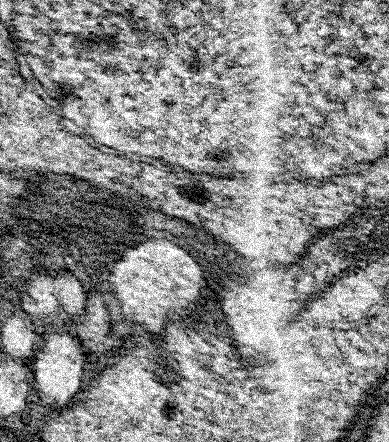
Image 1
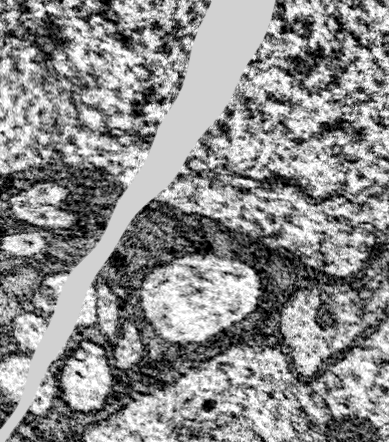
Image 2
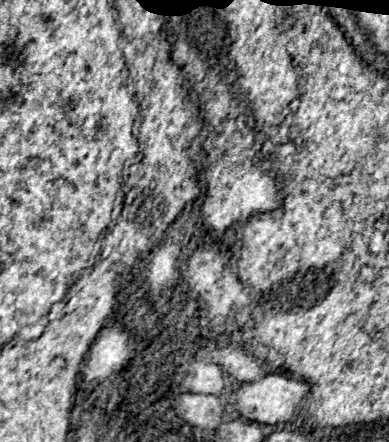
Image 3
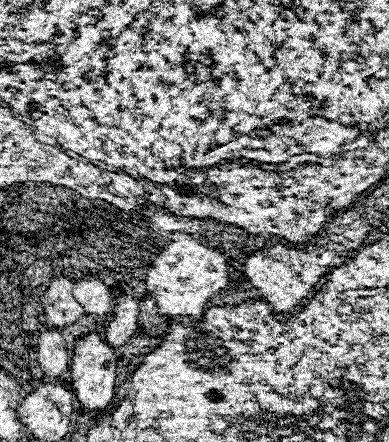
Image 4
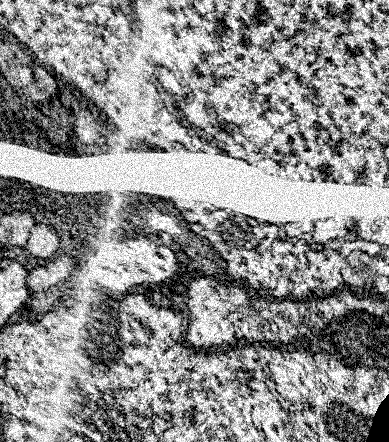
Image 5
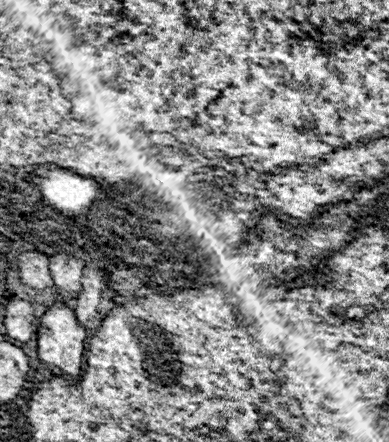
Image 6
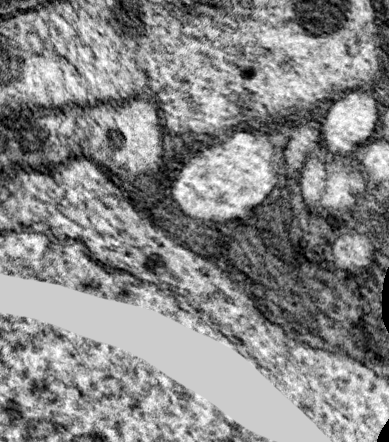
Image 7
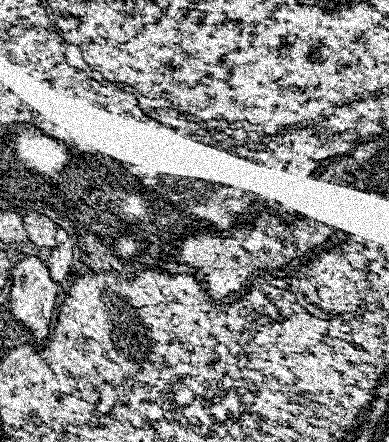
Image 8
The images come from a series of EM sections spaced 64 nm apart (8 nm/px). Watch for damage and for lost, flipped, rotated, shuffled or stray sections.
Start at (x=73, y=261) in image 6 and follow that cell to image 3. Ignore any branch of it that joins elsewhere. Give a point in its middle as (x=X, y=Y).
(x=207, y=377)

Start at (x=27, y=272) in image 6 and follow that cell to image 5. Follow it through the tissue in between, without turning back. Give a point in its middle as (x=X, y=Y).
(x=16, y=226)

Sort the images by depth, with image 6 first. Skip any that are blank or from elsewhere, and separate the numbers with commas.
6, 8, 3, 5, 4, 1, 7, 2

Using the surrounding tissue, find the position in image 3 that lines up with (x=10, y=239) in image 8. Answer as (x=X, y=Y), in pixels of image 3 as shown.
(x=208, y=413)

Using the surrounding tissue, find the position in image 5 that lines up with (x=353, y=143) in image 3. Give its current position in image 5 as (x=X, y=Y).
(x=220, y=423)

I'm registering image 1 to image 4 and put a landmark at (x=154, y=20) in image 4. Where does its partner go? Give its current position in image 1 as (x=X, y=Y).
(x=209, y=31)

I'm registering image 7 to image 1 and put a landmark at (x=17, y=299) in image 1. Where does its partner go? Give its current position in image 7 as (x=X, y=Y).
(x=367, y=199)

